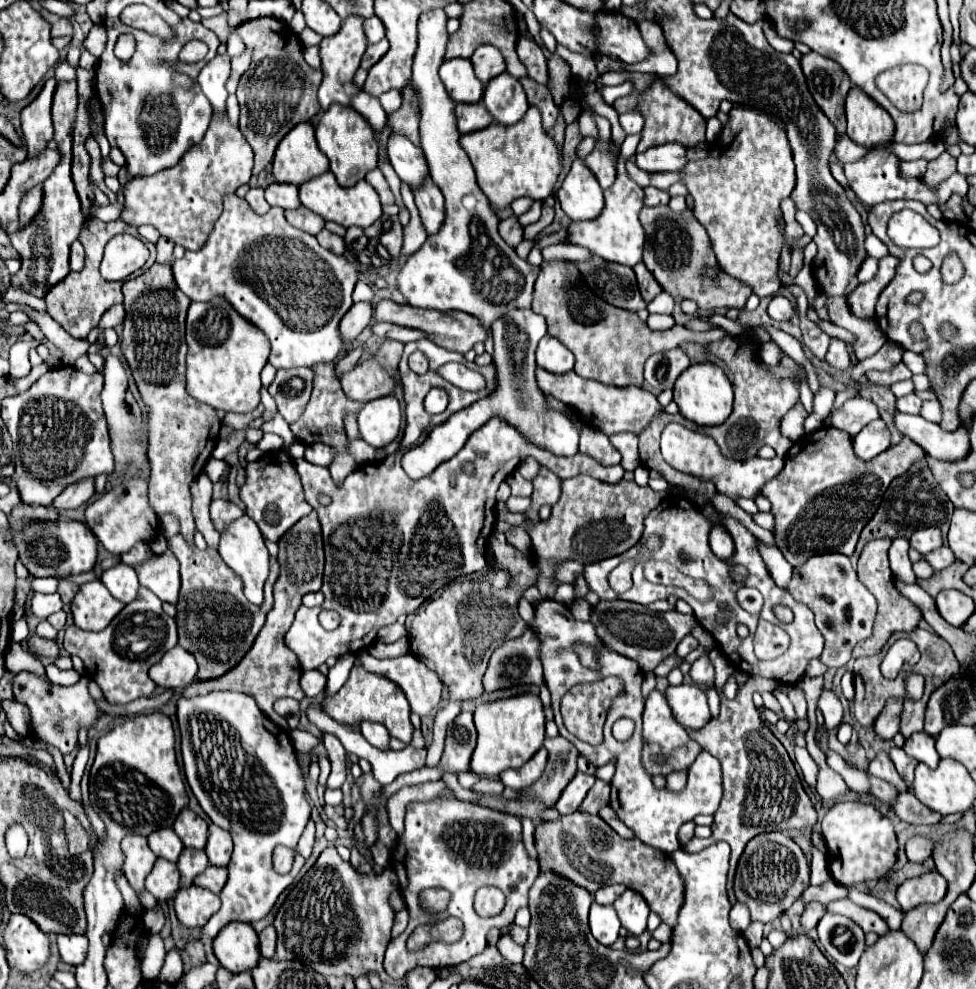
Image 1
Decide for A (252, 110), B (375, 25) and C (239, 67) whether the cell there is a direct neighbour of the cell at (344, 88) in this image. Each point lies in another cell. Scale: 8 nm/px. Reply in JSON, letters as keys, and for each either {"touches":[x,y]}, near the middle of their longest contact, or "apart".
{"A":{"touches":[317,91]},"B":{"touches":[364,33]},"C":"apart"}

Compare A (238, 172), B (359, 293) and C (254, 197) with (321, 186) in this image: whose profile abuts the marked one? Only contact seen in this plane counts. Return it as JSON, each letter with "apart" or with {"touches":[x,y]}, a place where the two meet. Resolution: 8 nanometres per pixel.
{"A":"apart","B":"apart","C":"apart"}

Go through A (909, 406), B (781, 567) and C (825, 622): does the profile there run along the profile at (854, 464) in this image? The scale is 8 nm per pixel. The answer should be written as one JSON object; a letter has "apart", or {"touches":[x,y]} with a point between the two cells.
{"A":"apart","B":{"touches":[784,557]},"C":{"touches":[822,554]}}

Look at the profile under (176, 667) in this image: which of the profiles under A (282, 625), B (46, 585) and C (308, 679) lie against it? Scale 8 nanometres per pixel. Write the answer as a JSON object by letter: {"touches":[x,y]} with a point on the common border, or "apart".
{"A":{"touches":[188,685]},"B":"apart","C":"apart"}

